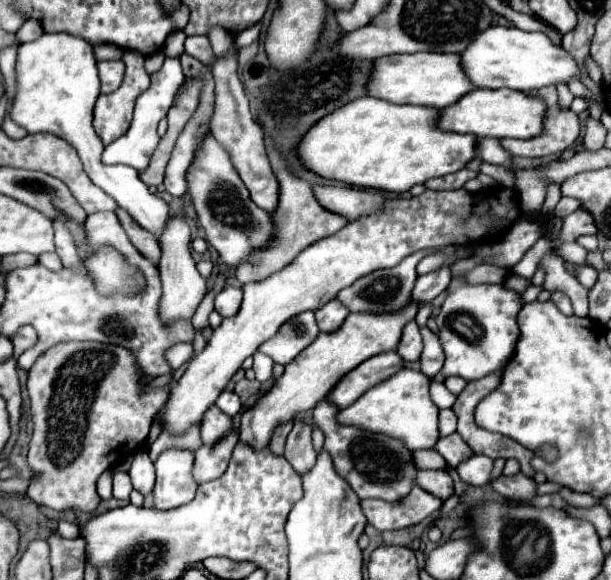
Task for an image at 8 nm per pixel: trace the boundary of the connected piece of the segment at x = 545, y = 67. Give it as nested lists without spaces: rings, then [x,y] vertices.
[[[492,25],[474,43],[470,43],[470,49],[462,53],[462,67],[470,75],[476,87],[486,89],[518,89],[518,91],[532,91],[542,89],[550,85],[568,85],[570,79],[578,79],[586,85],[590,85],[590,79],[582,73],[576,59],[562,49],[560,45],[554,45],[546,33],[528,33],[518,27],[500,27]]]

